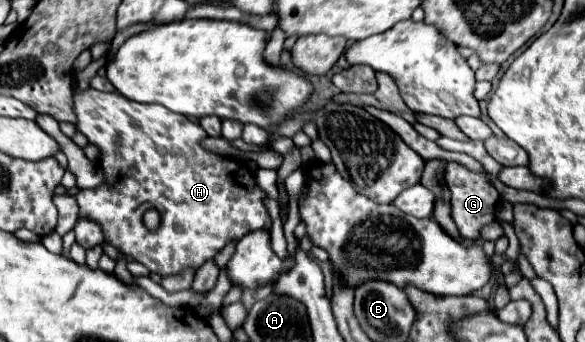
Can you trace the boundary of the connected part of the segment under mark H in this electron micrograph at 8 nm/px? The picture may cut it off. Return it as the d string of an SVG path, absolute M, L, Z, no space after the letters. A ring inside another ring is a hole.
M94 88L74 94L74 112L78 116L76 128L104 152L104 156L100 156L100 164L106 174L102 186L82 190L76 196L80 216L94 218L102 226L104 238L110 240L110 244L144 264L150 272L156 272L164 278L178 274L184 268L200 268L200 264L214 258L226 242L240 240L244 234L258 228L270 228L270 214L262 204L266 194L256 186L254 176L252 190L242 186L232 176L232 164L242 162L200 148L198 142L206 138L206 132L186 116L172 114L158 104L140 104L124 98L122 94L108 94ZM150 208L160 210L162 216L160 228L156 232L146 230L142 224L142 214Z

